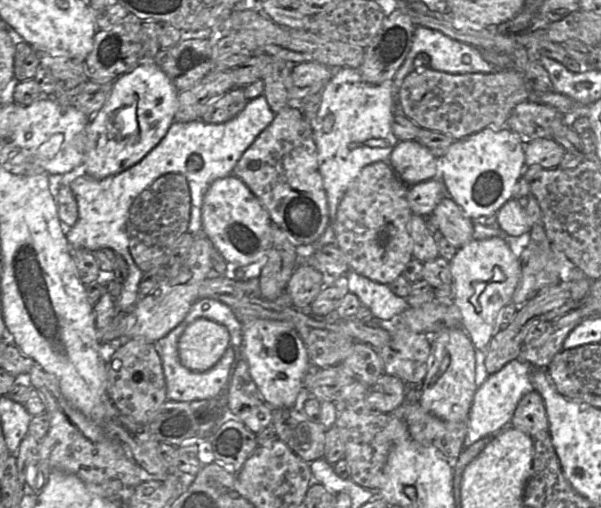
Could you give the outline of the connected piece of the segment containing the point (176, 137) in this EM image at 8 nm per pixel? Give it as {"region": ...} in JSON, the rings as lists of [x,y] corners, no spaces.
{"region":[[[261,95],[248,101],[240,113],[224,123],[206,123],[201,120],[174,122],[158,145],[132,167],[103,179],[85,174],[69,182],[79,212],[77,222],[71,228],[66,228],[66,238],[71,249],[83,248],[95,252],[101,248],[111,248],[124,258],[128,266],[128,276],[116,300],[117,310],[131,310],[139,300],[139,283],[144,273],[130,253],[126,232],[129,210],[138,195],[164,174],[177,173],[184,176],[191,197],[187,232],[194,236],[201,234],[202,205],[209,186],[216,179],[232,174],[243,153],[271,124],[275,115],[267,99]]]}

